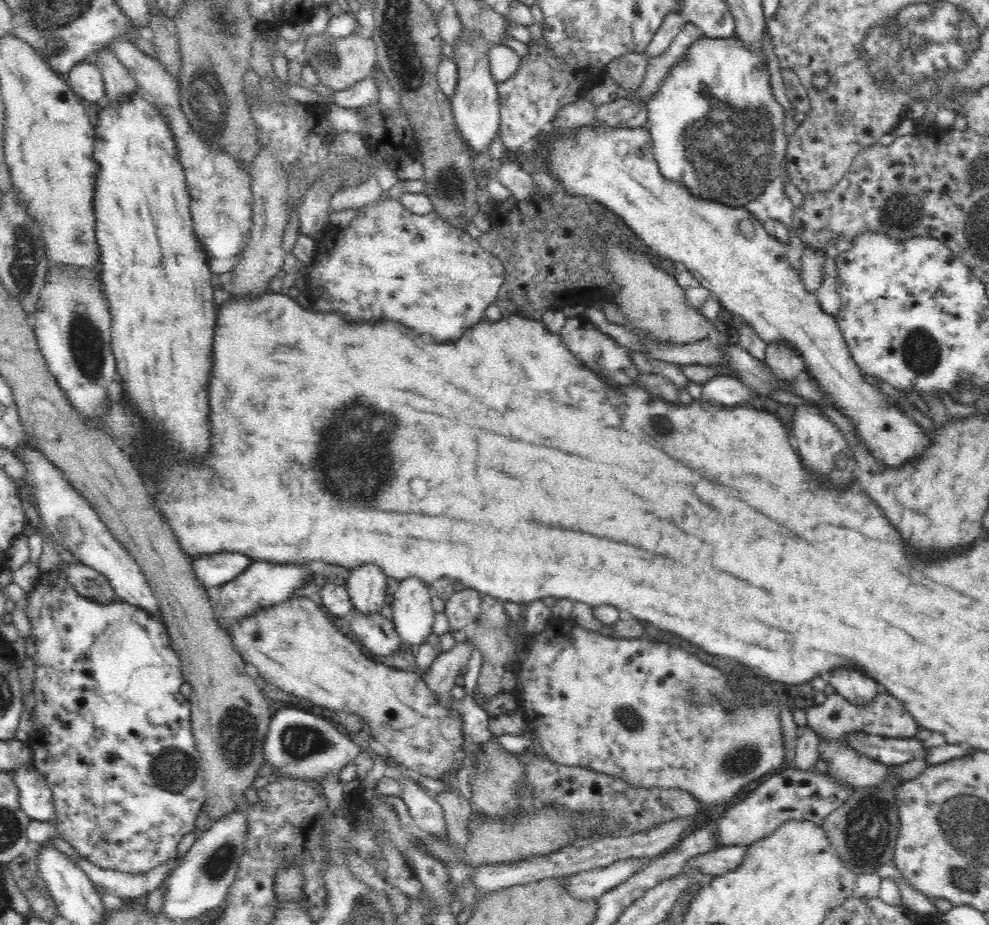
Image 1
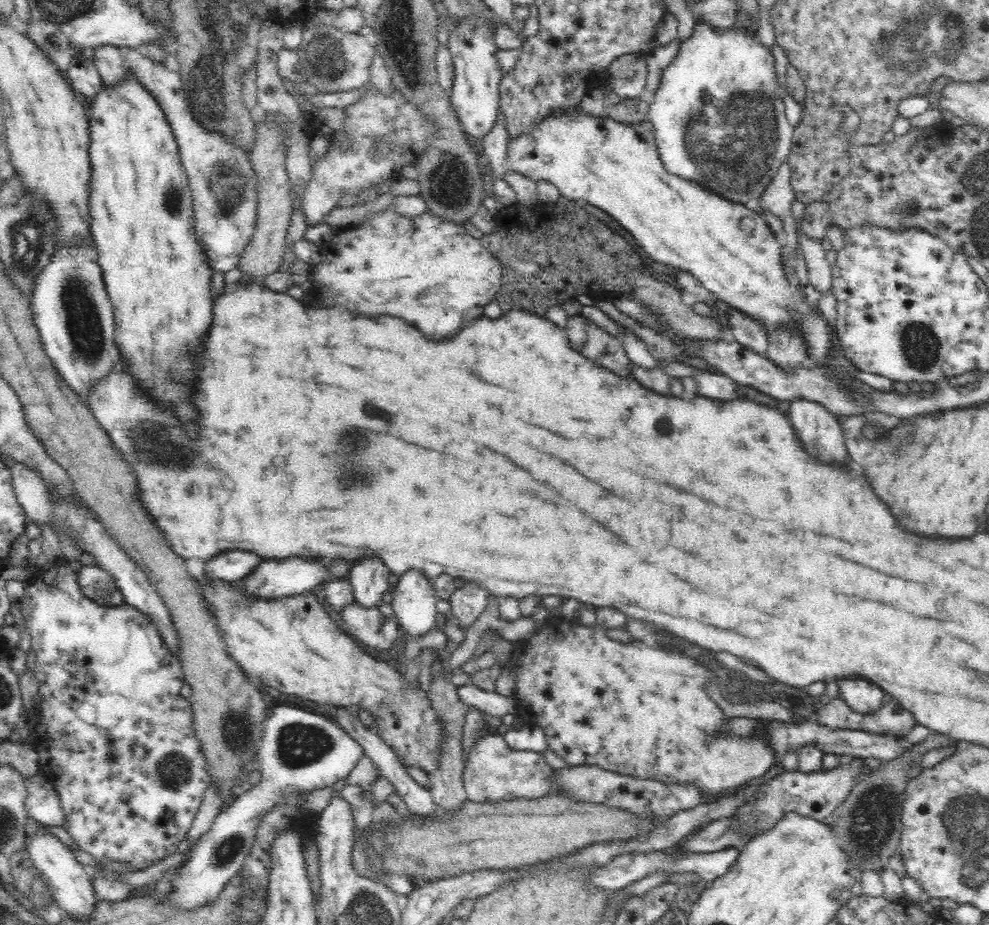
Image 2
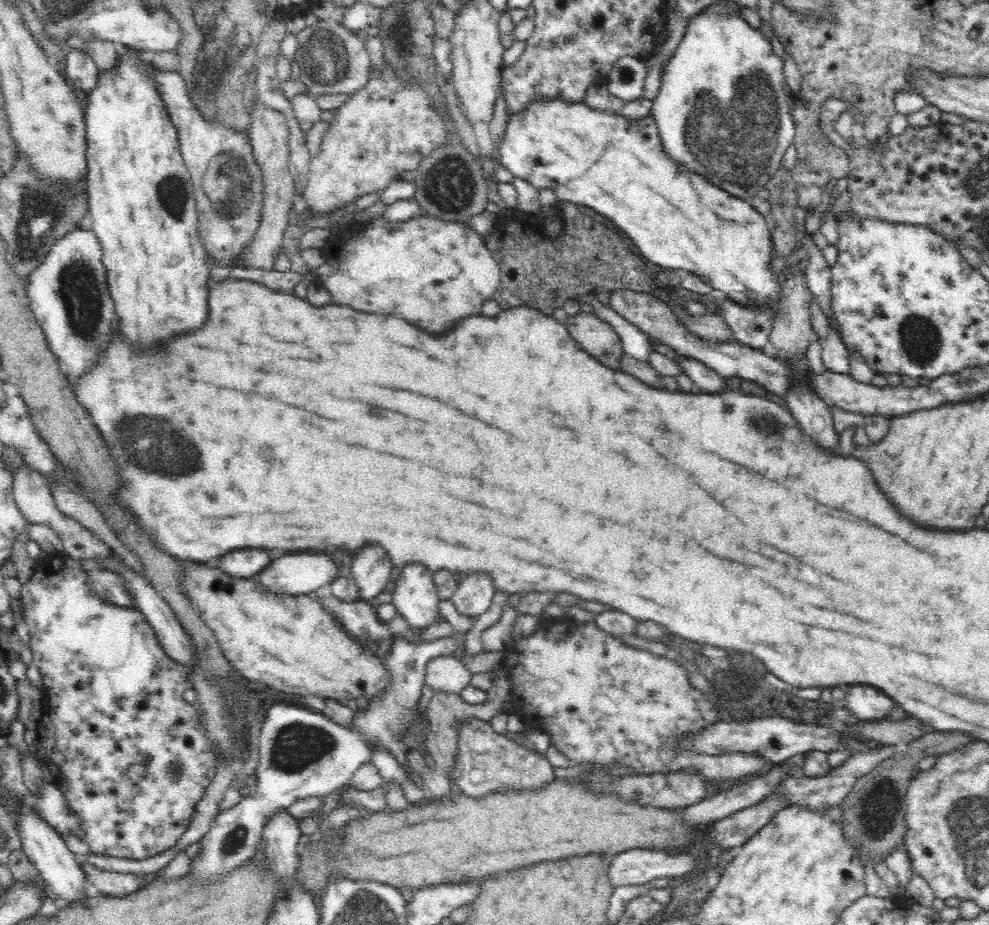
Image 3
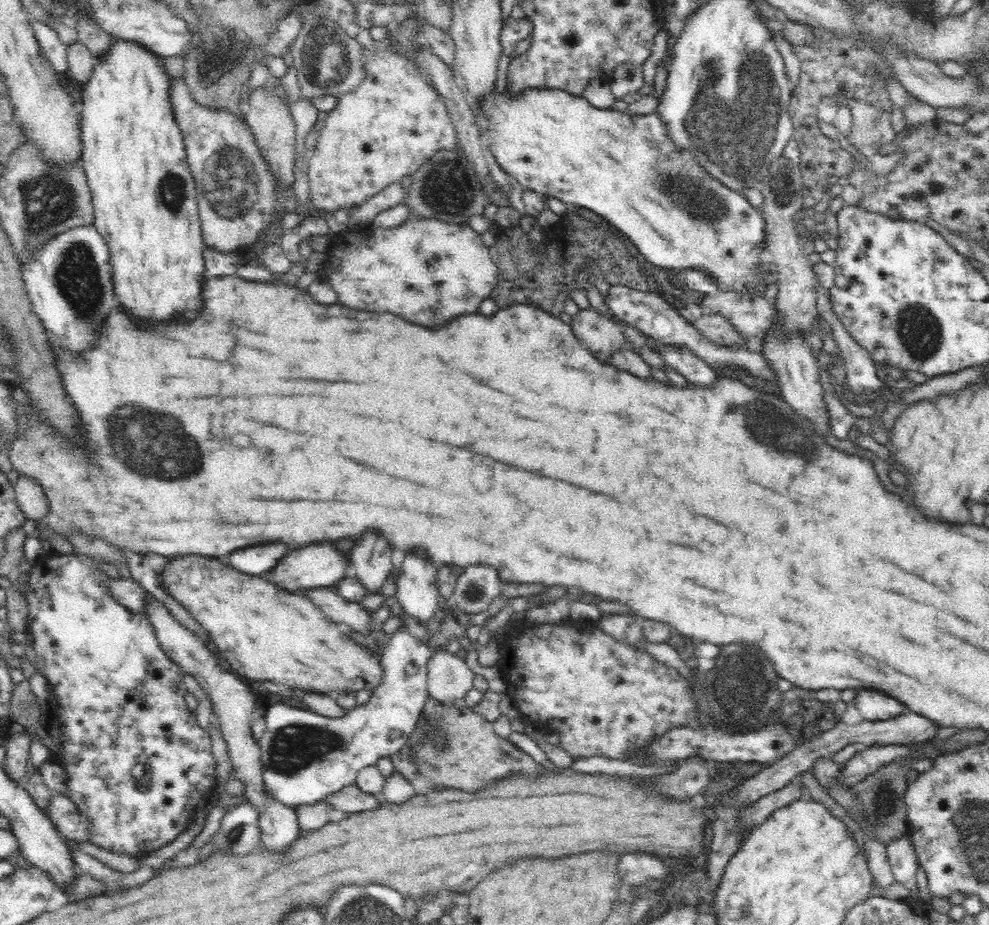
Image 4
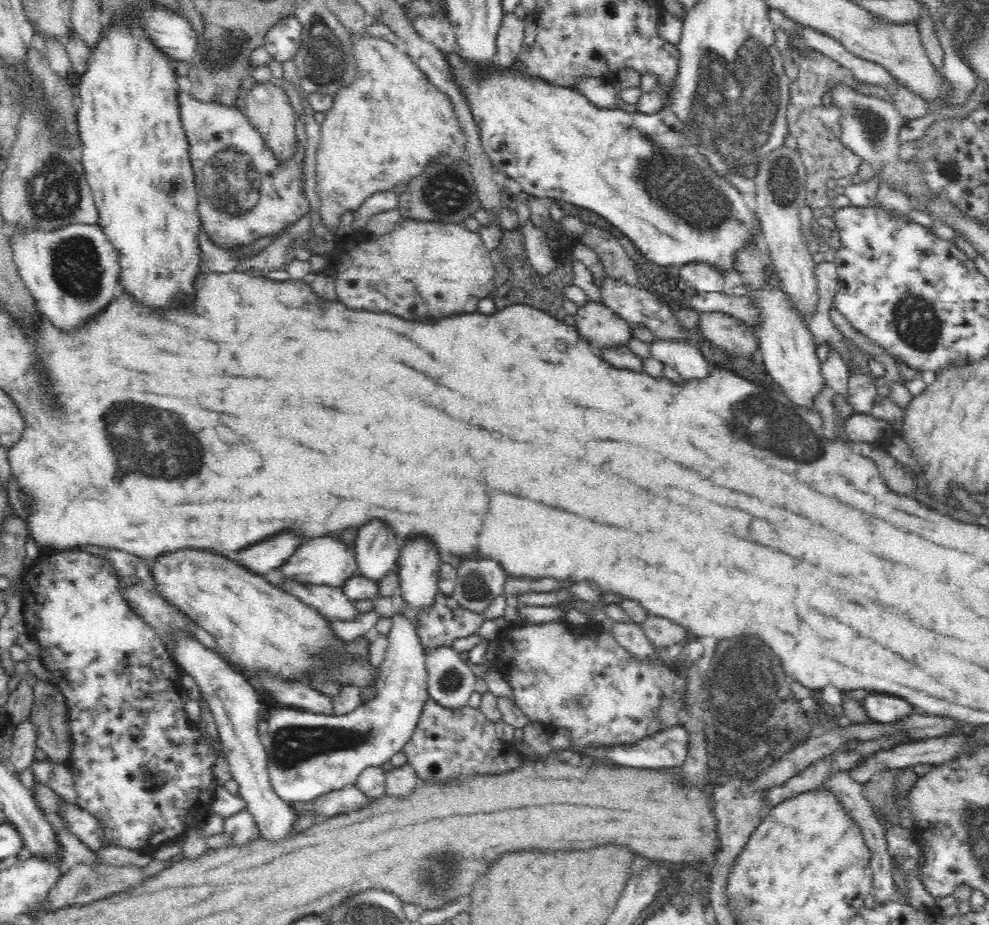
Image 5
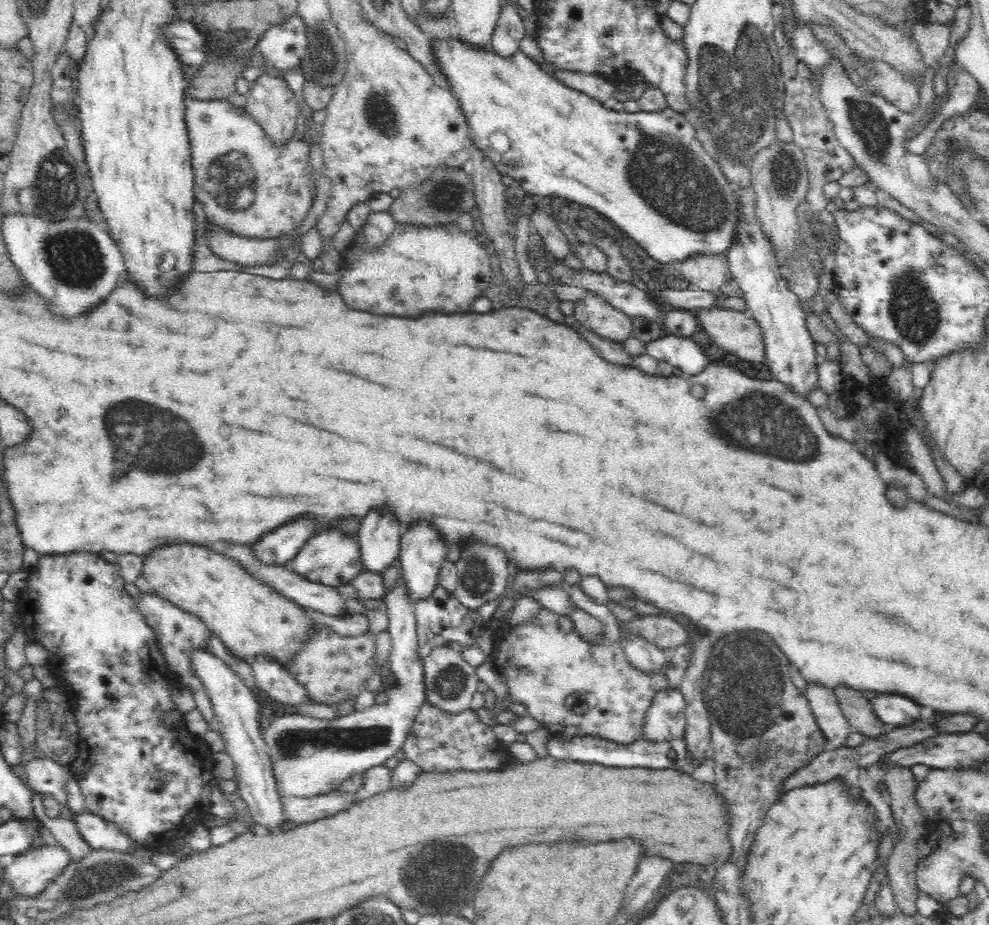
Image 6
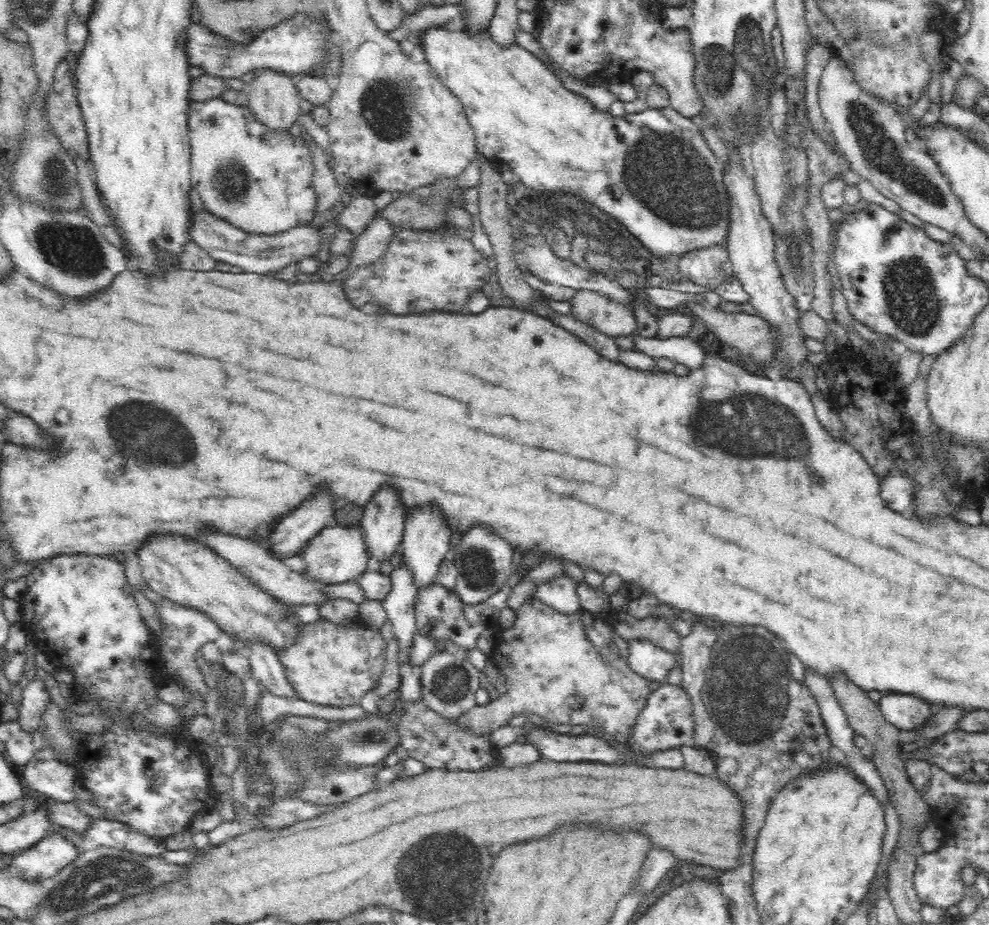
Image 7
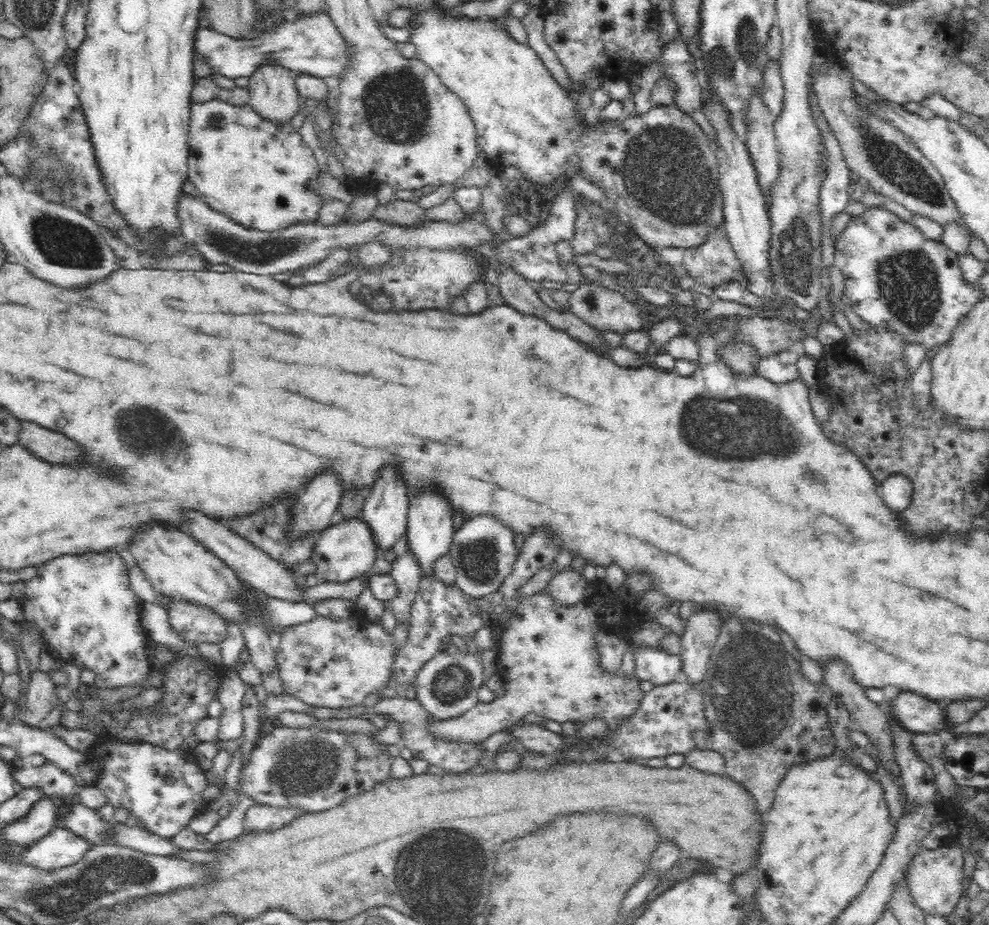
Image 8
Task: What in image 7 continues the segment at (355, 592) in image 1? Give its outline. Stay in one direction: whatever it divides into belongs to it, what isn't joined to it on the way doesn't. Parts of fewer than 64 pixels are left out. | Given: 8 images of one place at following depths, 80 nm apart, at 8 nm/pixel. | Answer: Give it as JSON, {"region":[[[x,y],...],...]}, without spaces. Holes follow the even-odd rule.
{"region":[[[382,484],[372,494],[368,504],[364,506],[364,517],[361,520],[364,533],[368,535],[372,558],[389,560],[397,545],[403,543],[406,511],[404,500],[394,486]]]}

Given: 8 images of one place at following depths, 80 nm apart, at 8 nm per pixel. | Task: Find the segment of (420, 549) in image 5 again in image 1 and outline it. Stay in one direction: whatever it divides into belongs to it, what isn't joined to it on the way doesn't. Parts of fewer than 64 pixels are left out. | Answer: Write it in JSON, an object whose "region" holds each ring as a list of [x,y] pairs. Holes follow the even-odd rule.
{"region":[[[408,574],[406,578],[400,579],[391,609],[392,619],[403,642],[410,645],[425,642],[436,616],[434,601],[431,586],[423,578]]]}

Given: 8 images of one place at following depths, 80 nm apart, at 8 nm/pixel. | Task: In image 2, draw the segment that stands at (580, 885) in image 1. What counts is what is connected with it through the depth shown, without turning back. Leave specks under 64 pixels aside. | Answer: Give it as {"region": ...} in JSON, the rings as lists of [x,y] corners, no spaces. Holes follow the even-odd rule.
{"region":[[[730,847],[716,852],[690,852],[681,851],[676,854],[666,854],[664,849],[658,850],[632,850],[632,852],[620,852],[614,858],[610,859],[608,864],[598,867],[593,874],[592,880],[595,884],[603,886],[608,893],[625,889],[637,883],[643,878],[662,873],[662,874],[686,874],[686,872],[696,872],[700,878],[709,884],[728,872],[729,866],[732,866],[736,856],[738,856],[739,848]]]}

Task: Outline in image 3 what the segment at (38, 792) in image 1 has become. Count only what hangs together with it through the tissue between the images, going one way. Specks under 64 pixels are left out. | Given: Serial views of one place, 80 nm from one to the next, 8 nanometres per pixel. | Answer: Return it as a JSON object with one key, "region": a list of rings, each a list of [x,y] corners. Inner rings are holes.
{"region":[[[45,782],[43,795],[36,806],[40,815],[47,818],[62,836],[77,836],[82,826],[82,819],[70,806],[69,800],[57,784]]]}

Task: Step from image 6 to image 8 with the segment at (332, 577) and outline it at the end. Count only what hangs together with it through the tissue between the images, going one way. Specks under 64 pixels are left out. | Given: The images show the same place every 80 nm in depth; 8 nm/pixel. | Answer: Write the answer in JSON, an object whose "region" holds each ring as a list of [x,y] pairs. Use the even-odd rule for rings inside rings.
{"region":[[[348,518],[332,523],[330,527],[323,531],[318,542],[318,552],[314,563],[317,566],[317,576],[320,580],[347,582],[357,581],[360,574],[370,571],[374,562],[381,557],[380,545],[376,543],[374,531],[364,518]]]}

